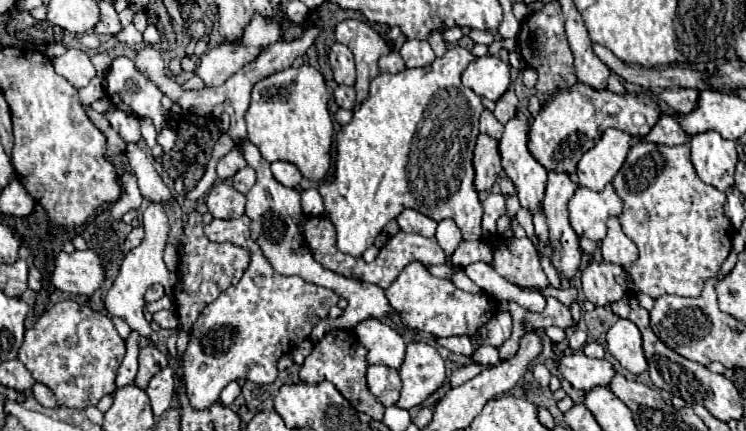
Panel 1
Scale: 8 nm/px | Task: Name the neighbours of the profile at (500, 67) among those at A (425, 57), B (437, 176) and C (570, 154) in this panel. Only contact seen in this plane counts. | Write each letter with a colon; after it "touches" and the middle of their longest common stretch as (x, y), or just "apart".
A: apart
B: touches (464, 84)
C: apart

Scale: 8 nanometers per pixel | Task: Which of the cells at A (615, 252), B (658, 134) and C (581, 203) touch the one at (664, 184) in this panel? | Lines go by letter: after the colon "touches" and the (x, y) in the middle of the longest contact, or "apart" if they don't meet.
A: touches (630, 239)
B: touches (664, 144)
C: touches (618, 197)

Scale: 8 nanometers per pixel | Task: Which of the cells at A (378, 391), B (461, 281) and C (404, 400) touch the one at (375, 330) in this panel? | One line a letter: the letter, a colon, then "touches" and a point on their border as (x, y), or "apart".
A: touches (385, 366)
B: apart
C: touches (404, 357)

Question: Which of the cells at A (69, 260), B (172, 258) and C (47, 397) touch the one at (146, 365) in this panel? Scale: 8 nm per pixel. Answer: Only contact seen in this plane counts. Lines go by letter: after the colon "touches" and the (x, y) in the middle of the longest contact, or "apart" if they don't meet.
A: apart
B: apart
C: apart

